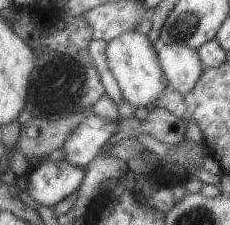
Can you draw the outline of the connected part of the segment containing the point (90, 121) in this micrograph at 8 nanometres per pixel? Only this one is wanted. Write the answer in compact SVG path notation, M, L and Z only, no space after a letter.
M89 114L76 126L62 145L66 162L85 165L92 155L99 152L118 128L118 119L101 119Z

